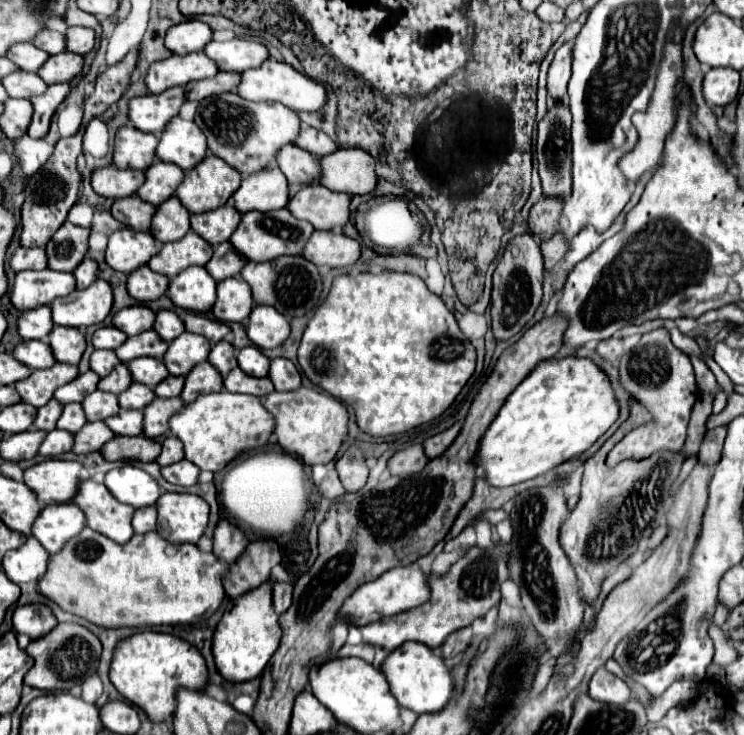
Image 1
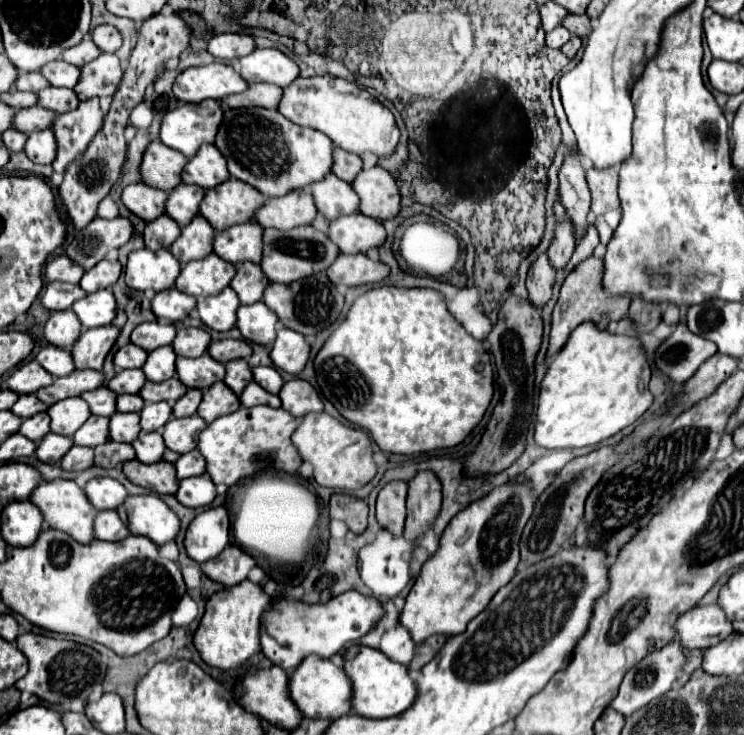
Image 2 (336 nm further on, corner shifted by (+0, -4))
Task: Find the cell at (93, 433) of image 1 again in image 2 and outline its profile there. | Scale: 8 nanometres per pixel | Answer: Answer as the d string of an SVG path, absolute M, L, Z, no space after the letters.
M109 440L95 448L95 466L99 468L115 468L133 458L135 458L135 450L129 444L119 444Z

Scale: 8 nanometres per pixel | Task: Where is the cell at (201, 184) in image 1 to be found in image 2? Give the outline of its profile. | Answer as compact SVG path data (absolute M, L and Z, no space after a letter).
M231 178L205 192L199 212L213 224L215 232L223 232L223 228L253 220L255 208L261 208L263 202L265 196L259 190Z

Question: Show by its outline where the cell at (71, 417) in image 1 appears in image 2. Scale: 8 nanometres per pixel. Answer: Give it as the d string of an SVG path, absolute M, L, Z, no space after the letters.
M91 416L73 436L73 442L77 446L89 446L95 448L99 444L103 444L103 440L109 440L107 436L107 424L109 420L103 416Z

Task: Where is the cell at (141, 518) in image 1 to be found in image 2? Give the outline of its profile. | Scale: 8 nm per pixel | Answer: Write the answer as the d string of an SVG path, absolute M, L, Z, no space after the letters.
M103 510L95 516L95 538L97 540L123 540L129 534L125 522L119 518L117 510Z

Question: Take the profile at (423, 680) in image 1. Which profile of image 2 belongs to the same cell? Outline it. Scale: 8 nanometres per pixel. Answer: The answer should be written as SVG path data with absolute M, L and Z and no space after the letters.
M353 644L343 654L343 670L355 688L355 700L351 700L351 710L363 718L391 718L405 712L415 696L415 682L409 678L407 668L389 660L381 650Z

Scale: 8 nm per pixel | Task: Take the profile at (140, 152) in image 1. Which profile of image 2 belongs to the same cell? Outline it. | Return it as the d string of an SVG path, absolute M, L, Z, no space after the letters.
M151 142L141 164L143 182L153 188L171 192L171 188L181 184L181 172L185 164L187 158L181 152L165 146L163 142Z

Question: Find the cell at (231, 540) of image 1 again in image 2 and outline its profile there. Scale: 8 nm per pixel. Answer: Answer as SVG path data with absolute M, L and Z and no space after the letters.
M223 506L203 510L189 524L185 534L187 556L195 562L207 562L229 544L229 516Z

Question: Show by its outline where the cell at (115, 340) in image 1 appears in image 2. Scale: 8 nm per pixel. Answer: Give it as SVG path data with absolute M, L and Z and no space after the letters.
M127 344L123 346L117 354L115 354L115 366L119 370L127 370L127 368L143 368L147 360L147 352L135 344Z

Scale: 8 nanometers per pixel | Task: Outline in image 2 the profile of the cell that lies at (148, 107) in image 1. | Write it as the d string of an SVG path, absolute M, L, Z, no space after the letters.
M203 100L201 104L189 104L179 102L175 110L167 112L161 124L161 142L179 150L187 158L191 158L203 144L215 142L215 132L219 130L219 124L223 122L223 108L219 100Z

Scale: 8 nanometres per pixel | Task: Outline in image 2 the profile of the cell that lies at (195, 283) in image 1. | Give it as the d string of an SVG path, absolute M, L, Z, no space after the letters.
M225 288L217 296L199 298L197 312L201 320L217 332L227 332L235 326L235 310L239 306L239 298L235 296L233 288Z

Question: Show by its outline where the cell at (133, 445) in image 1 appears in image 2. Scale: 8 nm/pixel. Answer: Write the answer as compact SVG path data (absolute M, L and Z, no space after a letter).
M131 460L123 464L123 472L129 478L129 482L155 492L159 496L175 494L179 490L179 480L175 476L175 466L161 460L155 464L143 464L139 460Z

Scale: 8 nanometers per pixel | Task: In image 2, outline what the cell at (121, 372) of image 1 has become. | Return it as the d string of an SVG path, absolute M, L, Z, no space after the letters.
M121 394L117 396L117 412L141 412L143 410L143 398L137 394Z

